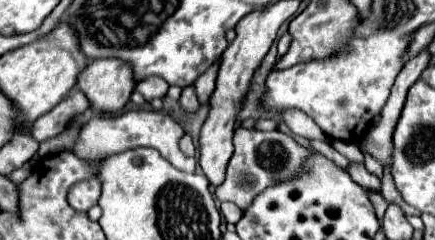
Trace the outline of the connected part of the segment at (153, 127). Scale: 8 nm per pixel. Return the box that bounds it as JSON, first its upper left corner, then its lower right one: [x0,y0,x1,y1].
[75,110,195,172]

